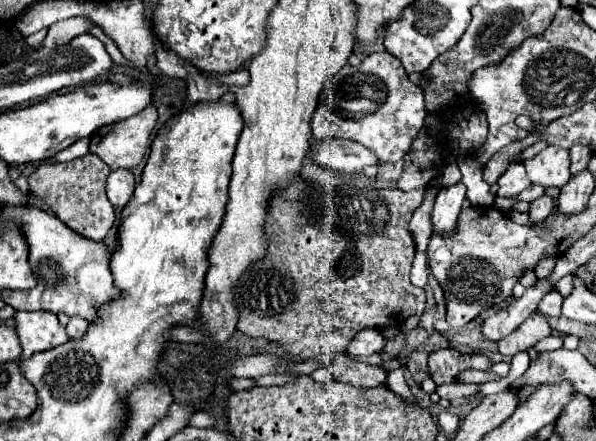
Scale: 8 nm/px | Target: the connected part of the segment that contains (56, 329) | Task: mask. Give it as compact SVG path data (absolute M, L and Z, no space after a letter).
M16 312L16 330L22 344L22 360L36 352L52 350L68 342L66 328L52 312Z

